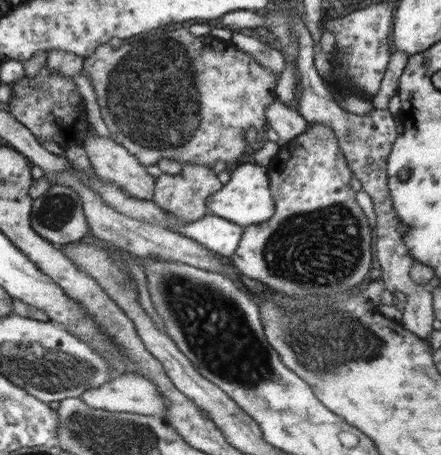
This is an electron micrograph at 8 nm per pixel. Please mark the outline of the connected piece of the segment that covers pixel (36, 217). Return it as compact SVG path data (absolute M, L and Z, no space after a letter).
M55 183L34 200L31 222L34 231L52 245L67 244L79 240L87 232L87 221L82 211L81 197L70 187Z

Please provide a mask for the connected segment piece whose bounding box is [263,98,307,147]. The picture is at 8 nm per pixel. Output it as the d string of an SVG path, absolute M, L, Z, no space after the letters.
M275 98L263 110L268 127L277 134L276 144L281 147L301 134L307 126L306 120L296 111Z

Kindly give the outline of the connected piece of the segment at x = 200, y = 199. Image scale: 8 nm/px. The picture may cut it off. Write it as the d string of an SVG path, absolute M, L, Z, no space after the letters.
M183 163L175 174L161 173L154 178L152 201L165 212L180 218L184 223L198 221L201 217L211 215L206 209L209 198L221 189L221 182L205 165Z

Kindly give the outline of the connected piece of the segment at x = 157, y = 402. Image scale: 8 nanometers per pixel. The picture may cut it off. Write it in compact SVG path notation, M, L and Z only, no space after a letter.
M127 370L106 384L88 388L79 398L93 410L107 410L162 418L166 400L156 384L139 373Z

